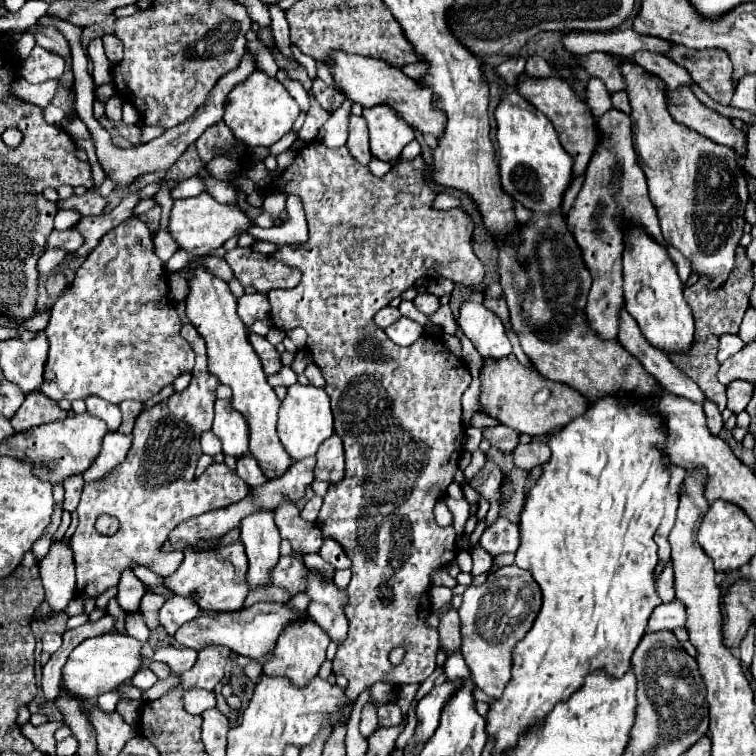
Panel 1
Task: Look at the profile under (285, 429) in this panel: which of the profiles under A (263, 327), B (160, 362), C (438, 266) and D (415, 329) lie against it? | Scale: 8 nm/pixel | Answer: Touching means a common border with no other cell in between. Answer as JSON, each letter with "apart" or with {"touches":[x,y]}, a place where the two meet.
{"A":"apart","B":"apart","C":{"touches":[330,407]},"D":"apart"}

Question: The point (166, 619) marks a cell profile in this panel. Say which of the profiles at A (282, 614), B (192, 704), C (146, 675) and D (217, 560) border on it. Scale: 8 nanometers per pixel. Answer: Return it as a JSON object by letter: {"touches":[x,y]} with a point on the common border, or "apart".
{"A":{"touches":[186,622]},"B":"apart","C":"apart","D":{"touches":[197,606]}}

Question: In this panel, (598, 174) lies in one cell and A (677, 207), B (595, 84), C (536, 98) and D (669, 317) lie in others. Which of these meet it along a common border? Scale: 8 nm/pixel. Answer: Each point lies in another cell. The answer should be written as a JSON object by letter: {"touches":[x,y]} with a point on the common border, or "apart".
{"A":{"touches":[646,181]},"B":{"touches":[603,113]},"C":{"touches":[597,145]},"D":{"touches":[622,250]}}

